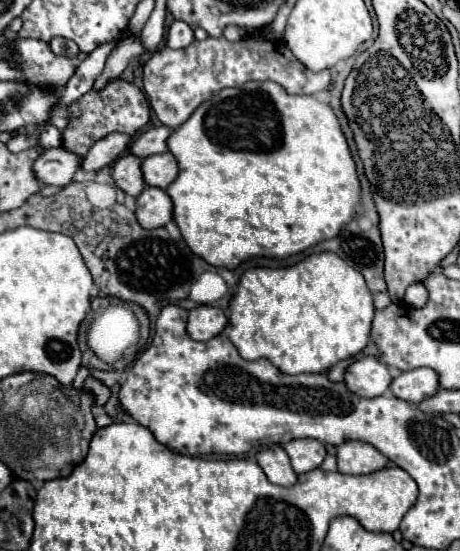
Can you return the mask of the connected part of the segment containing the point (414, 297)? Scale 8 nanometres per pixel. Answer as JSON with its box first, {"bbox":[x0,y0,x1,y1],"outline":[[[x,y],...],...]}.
{"bbox":[405,284,429,308],"outline":[[[413,284],[405,292],[405,302],[413,308],[423,308],[427,304],[427,298],[429,298],[429,294],[427,294],[427,288],[423,284]]]}

